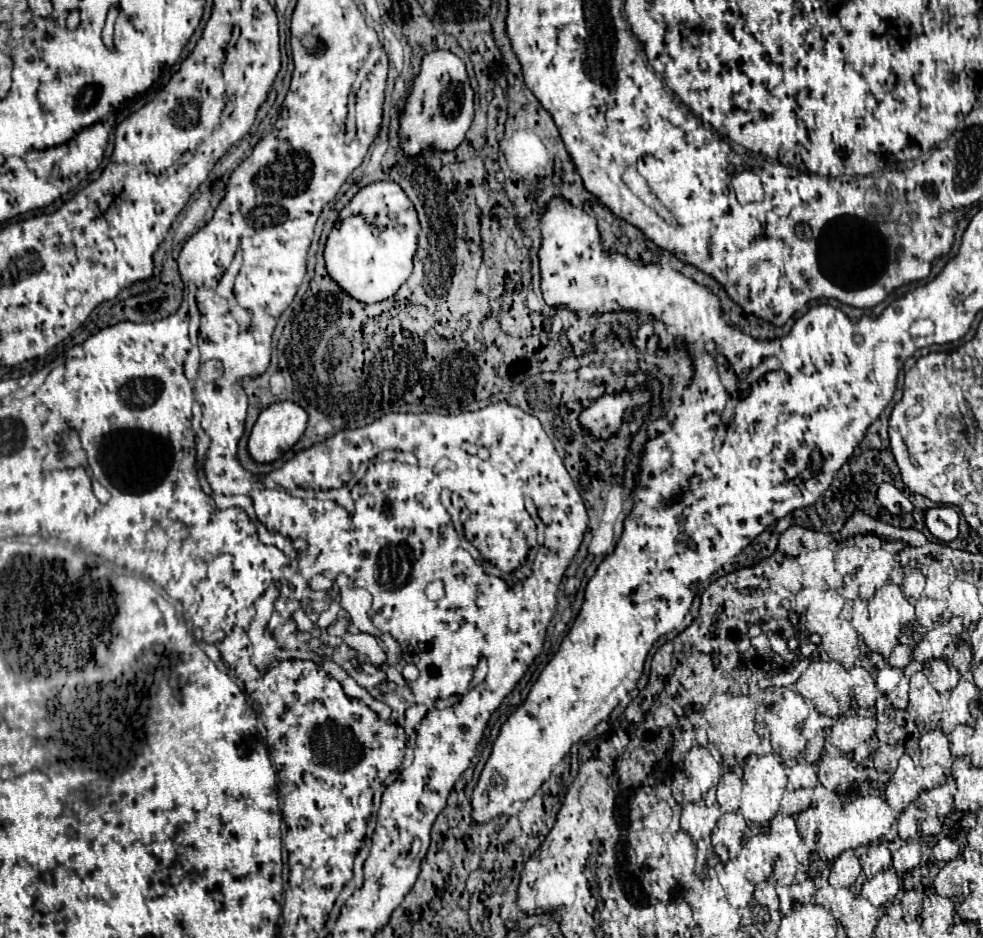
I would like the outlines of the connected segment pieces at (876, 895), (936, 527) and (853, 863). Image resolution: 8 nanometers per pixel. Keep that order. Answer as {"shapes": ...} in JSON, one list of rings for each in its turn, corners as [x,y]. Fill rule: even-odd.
{"shapes":[[[[894,870],[876,874],[874,878],[870,878],[862,890],[860,896],[864,896],[866,900],[870,900],[874,906],[882,906],[888,898],[896,896],[896,892],[900,890],[900,878]]],[[[932,508],[926,512],[926,526],[940,542],[950,542],[958,536],[958,512],[954,508]]],[[[847,850],[834,860],[830,867],[829,885],[834,888],[846,887],[850,888],[861,872],[861,864],[859,857],[853,850]],[[840,874],[840,884],[839,884]]]]}

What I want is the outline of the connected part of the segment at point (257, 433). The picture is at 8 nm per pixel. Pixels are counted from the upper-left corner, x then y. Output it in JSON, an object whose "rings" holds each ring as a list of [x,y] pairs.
{"rings":[[[276,402],[262,410],[258,416],[248,450],[256,462],[274,462],[282,452],[292,448],[304,434],[308,424],[308,412],[300,404]]]}

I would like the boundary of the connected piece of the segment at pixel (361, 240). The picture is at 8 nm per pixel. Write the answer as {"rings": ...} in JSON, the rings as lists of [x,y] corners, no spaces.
{"rings":[[[374,182],[362,188],[340,212],[332,228],[324,258],[336,280],[358,302],[374,304],[394,296],[412,274],[412,258],[418,250],[420,222],[414,204],[396,182]]]}

